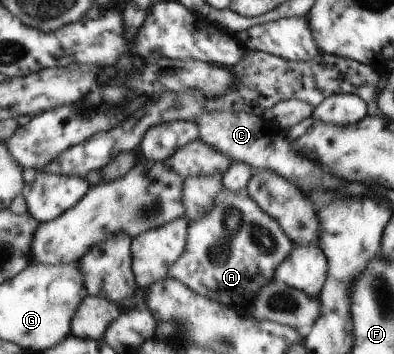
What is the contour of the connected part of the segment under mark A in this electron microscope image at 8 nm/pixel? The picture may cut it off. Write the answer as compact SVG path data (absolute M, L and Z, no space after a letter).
M223 187L214 199L214 209L196 221L189 221L189 242L181 258L170 267L168 277L186 283L186 287L193 288L198 295L216 303L242 308L258 297L262 287L275 279L274 271L278 271L284 259L294 251L294 246L276 220L262 211L257 200L248 195L247 189L228 191Z

